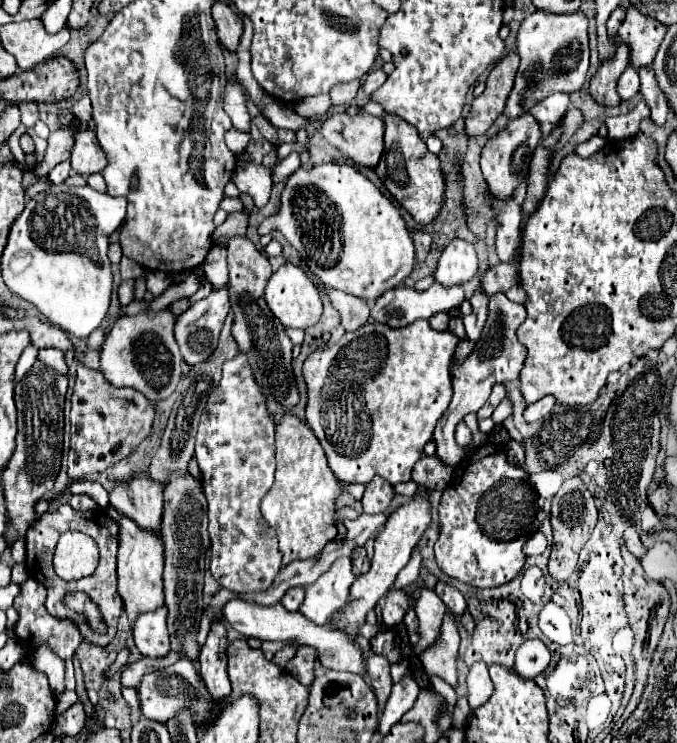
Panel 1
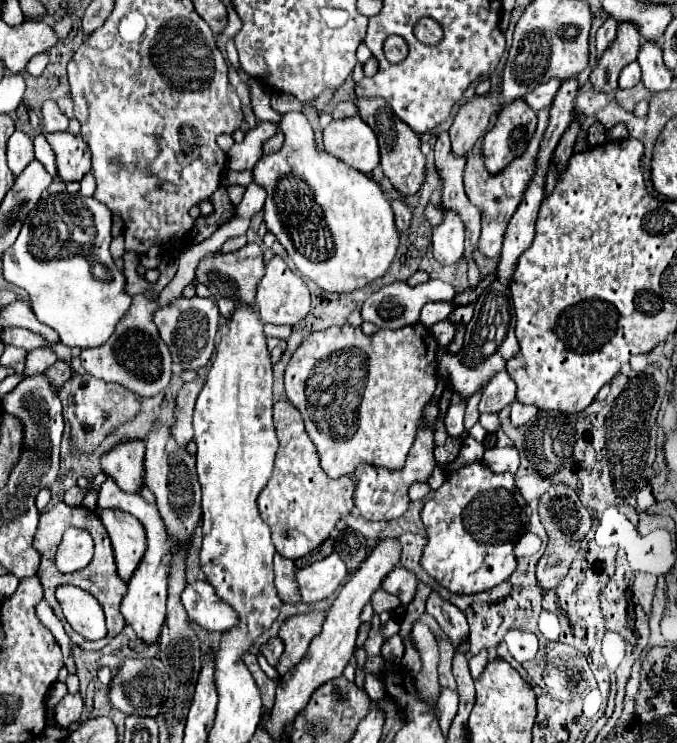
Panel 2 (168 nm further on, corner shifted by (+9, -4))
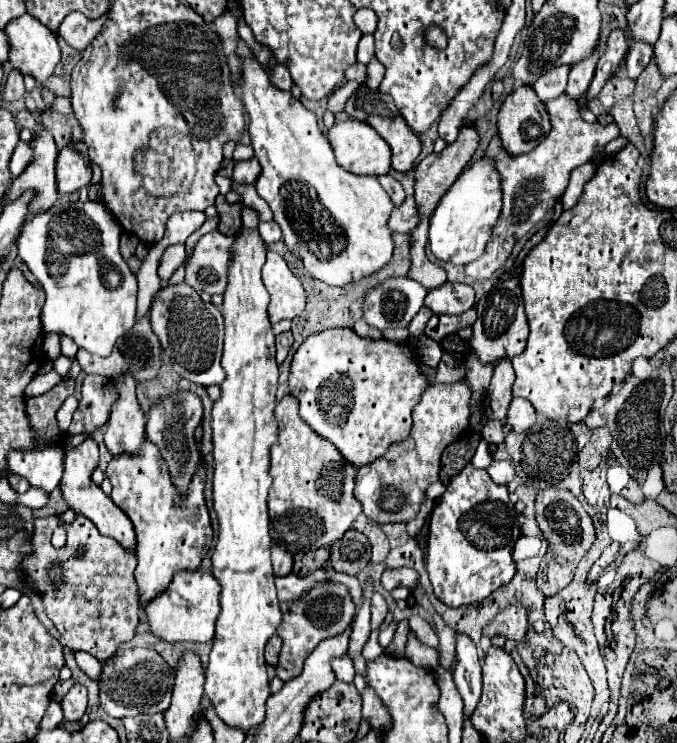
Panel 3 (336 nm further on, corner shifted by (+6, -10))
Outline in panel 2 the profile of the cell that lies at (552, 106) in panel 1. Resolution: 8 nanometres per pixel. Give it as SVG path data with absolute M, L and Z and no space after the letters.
M551 78L547 82L541 82L533 92L529 92L525 96L525 102L535 110L539 112L541 108L547 108L553 104L553 96L557 94L557 88L561 86L561 80L559 78Z

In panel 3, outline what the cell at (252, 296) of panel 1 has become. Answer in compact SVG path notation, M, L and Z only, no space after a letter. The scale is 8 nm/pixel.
M218 230L204 234L194 248L186 266L186 282L210 296L224 294L228 284L228 266L232 262L234 236L224 236Z

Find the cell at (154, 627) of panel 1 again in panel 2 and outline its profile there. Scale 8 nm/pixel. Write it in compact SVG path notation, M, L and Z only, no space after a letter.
M107 476L107 480L101 486L101 492L99 492L97 506L99 504L115 504L115 508L133 514L143 524L143 528L145 528L147 550L145 550L145 554L143 554L137 570L133 572L133 576L127 582L127 594L123 596L123 602L121 602L121 614L125 616L127 624L133 626L133 630L135 630L135 634L139 638L143 638L147 644L157 642L159 634L161 634L161 626L165 622L167 580L169 580L169 568L171 568L169 564L173 562L173 554L181 546L177 544L177 540L173 536L169 536L165 532L165 524L163 524L163 518L159 514L157 502L155 502L155 494L147 486L141 486L139 492L129 494L129 492L123 492L111 476Z

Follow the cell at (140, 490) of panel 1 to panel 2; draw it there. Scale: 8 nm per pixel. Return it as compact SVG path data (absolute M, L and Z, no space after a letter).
M123 440L101 456L101 468L109 476L113 474L113 480L117 480L123 490L137 492L137 488L143 484L143 458L143 440Z

